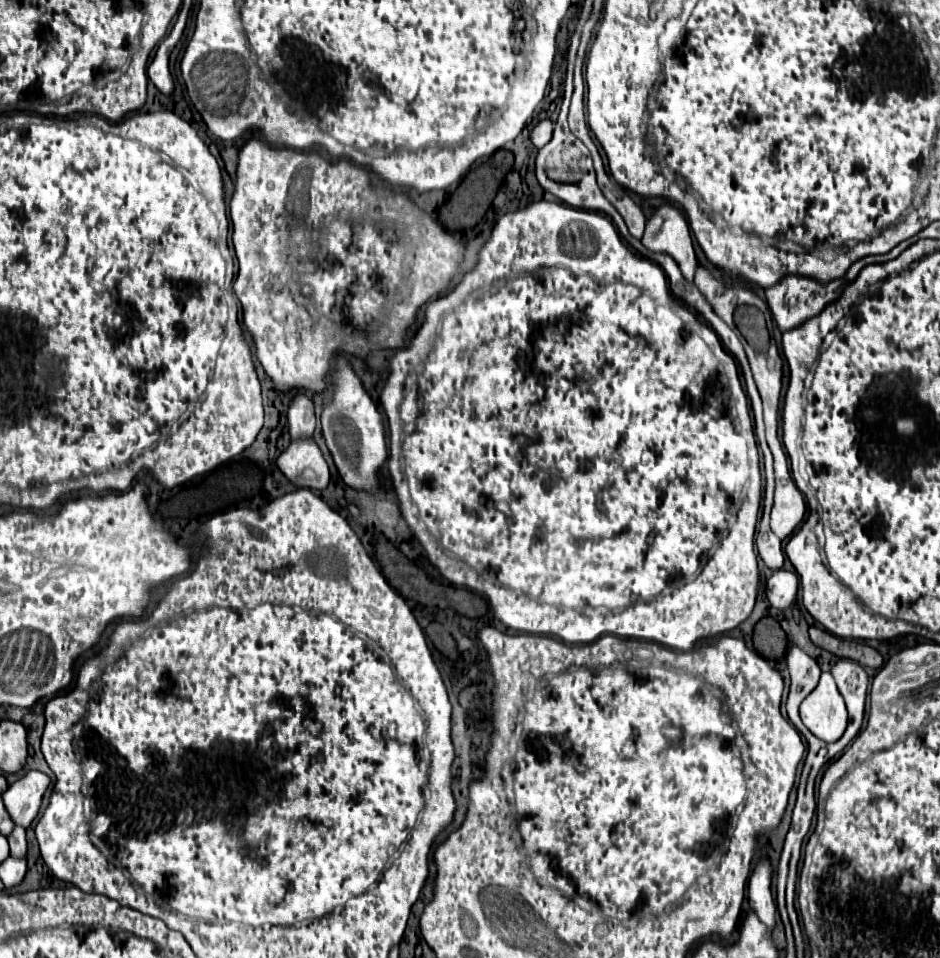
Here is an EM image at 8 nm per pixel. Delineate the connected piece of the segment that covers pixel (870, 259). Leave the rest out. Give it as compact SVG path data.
M906 243L894 247L894 249L892 249L890 253L886 253L886 255L868 255L868 257L856 261L842 279L832 281L832 283L828 283L828 285L816 283L814 279L804 279L804 277L798 277L798 275L788 275L788 277L784 277L778 285L766 289L766 301L768 301L768 305L770 305L770 311L772 311L778 327L780 327L780 331L784 333L784 331L788 331L788 329L800 327L802 323L806 323L806 319L812 319L814 315L820 315L826 305L834 303L834 299L838 299L838 295L842 295L844 289L840 289L840 287L852 283L852 281L858 277L860 269L864 269L866 265L872 265L872 263L886 263L886 261L890 261L890 259L898 257L898 255L902 253L902 249L906 249Z

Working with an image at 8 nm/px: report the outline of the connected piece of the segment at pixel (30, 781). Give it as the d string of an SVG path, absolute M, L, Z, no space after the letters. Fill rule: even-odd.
M26 771L16 783L8 787L8 791L2 795L2 801L14 825L20 825L24 829L30 827L40 811L48 787L50 777L40 771Z

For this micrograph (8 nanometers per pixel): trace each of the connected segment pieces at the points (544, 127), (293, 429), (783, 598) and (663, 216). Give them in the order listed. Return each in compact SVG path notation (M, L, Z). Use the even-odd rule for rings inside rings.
M544 119L540 121L534 129L532 129L532 143L540 149L544 147L550 139L552 139L552 129L554 129L554 123L550 119Z
M296 395L290 409L288 409L288 427L292 439L300 437L312 437L316 429L316 415L314 415L314 403L306 395Z
M774 571L772 577L766 581L766 595L768 601L772 603L772 607L784 611L788 609L798 595L798 575L790 573L790 571Z
M662 205L656 209L652 219L646 223L642 245L652 253L670 255L678 263L684 279L694 281L698 261L694 255L688 223L676 207Z

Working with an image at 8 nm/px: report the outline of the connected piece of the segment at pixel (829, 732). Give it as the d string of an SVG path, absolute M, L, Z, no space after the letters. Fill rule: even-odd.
M822 673L818 687L802 701L800 717L822 741L838 741L846 731L848 711L830 673Z

